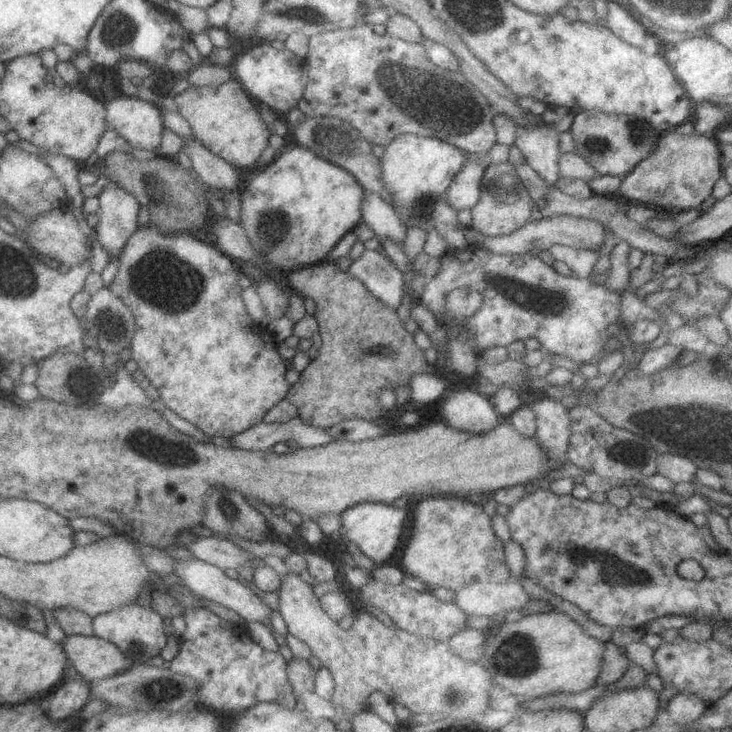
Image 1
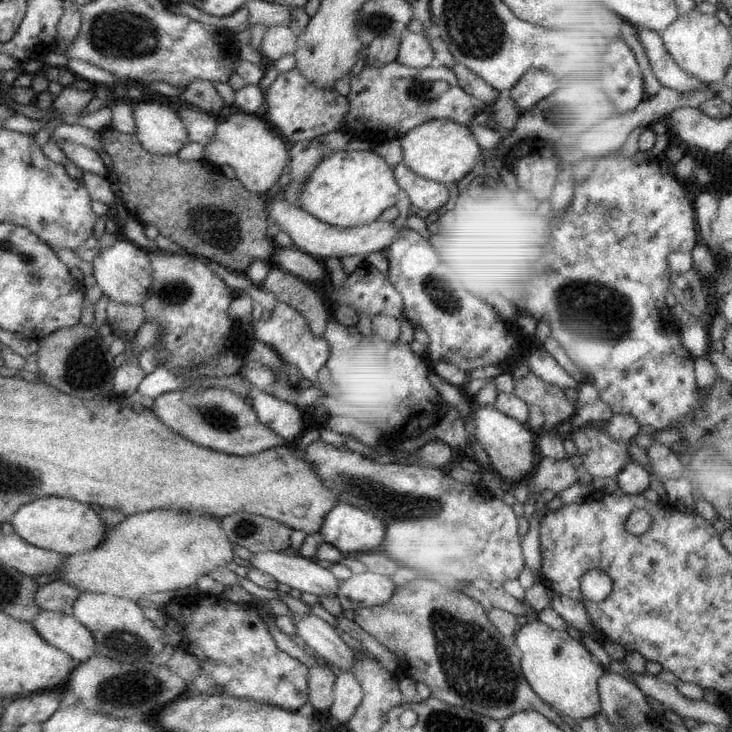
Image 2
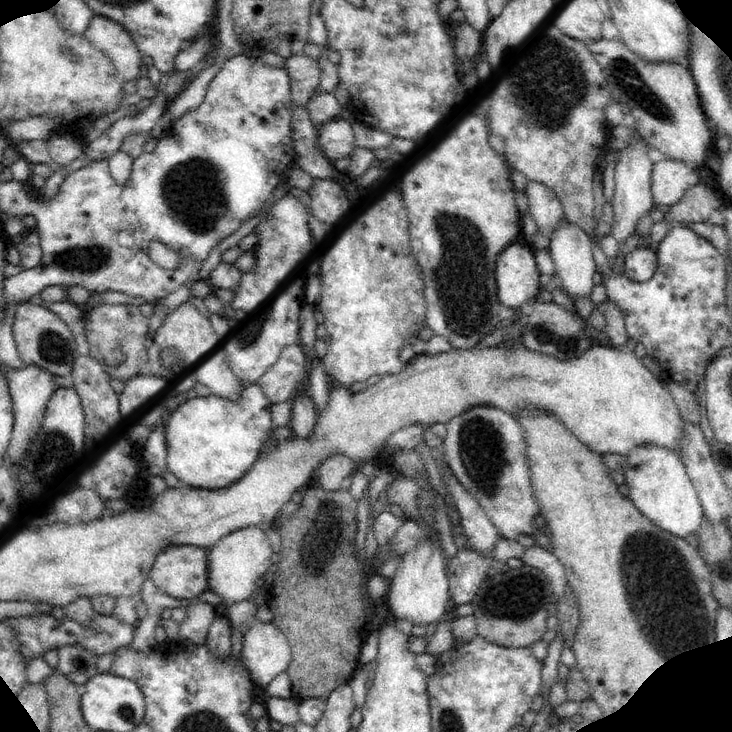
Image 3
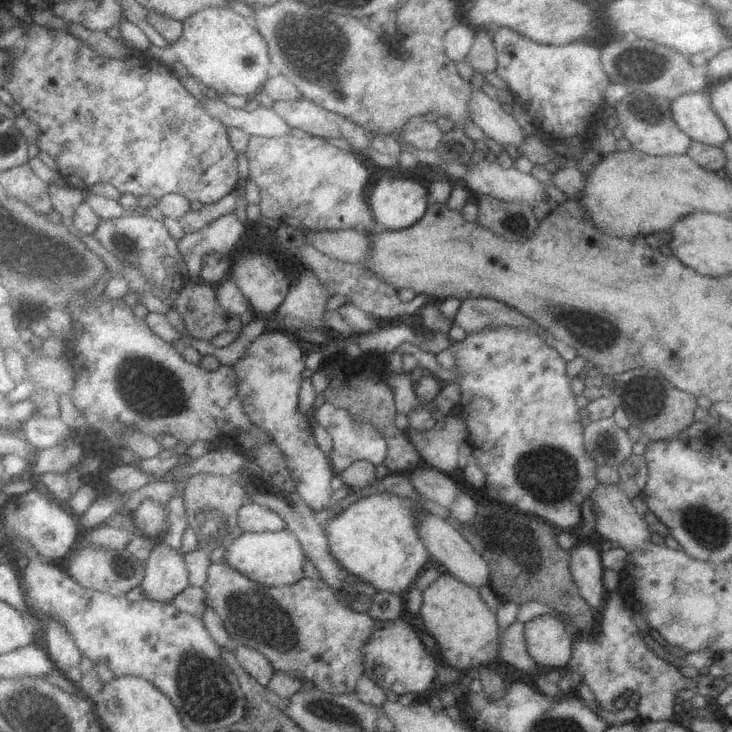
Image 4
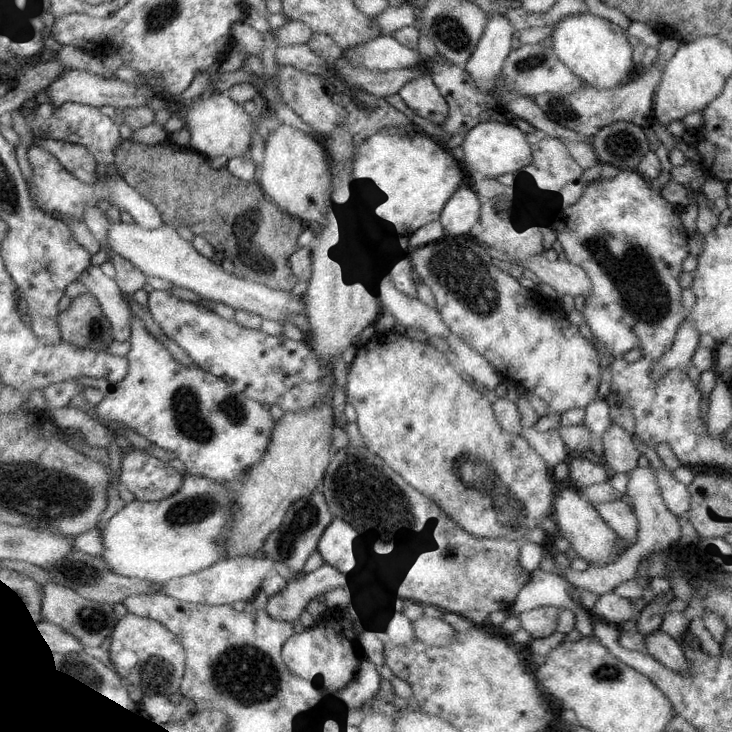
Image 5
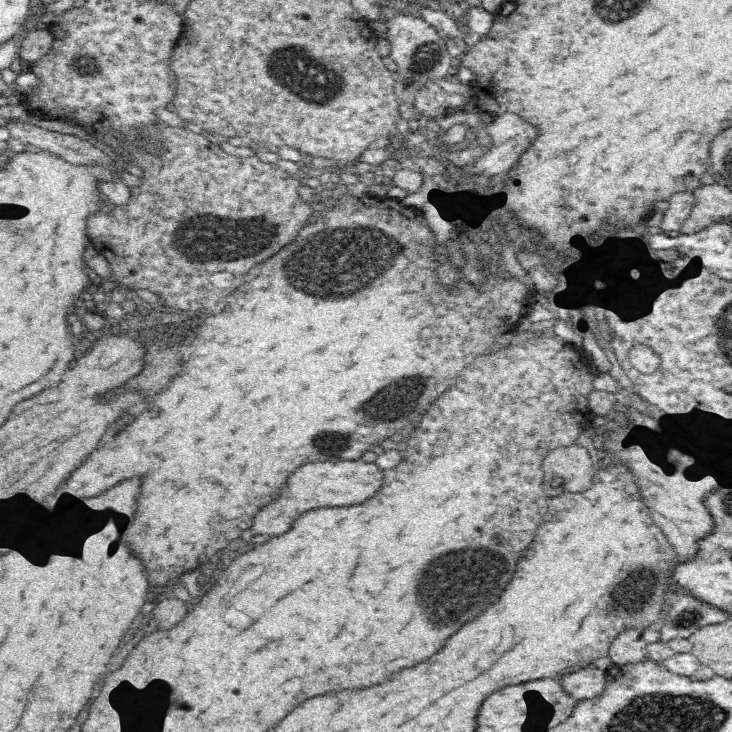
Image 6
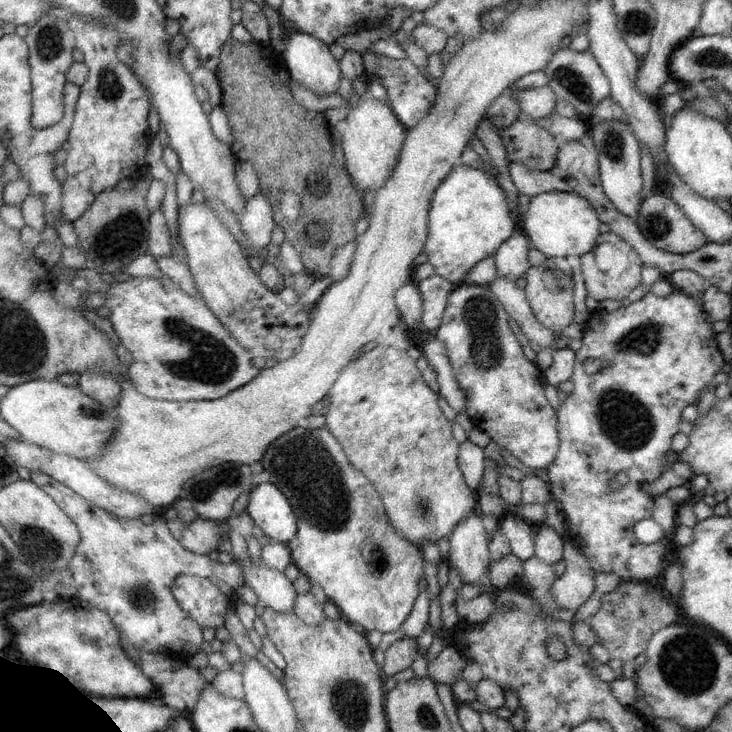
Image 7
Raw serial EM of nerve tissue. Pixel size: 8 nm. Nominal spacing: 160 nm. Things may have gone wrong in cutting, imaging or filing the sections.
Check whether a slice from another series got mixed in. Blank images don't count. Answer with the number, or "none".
6

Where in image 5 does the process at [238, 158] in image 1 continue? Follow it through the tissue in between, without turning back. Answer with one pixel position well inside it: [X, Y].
[295, 170]

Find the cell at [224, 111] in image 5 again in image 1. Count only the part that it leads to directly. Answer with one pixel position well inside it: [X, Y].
[140, 124]

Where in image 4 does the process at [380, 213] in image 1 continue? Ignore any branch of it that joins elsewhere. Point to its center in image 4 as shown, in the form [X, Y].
[269, 380]

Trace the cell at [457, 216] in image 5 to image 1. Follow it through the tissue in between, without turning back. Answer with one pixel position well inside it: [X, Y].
[465, 189]

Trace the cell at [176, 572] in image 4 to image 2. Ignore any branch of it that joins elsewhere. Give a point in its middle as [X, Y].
[535, 84]

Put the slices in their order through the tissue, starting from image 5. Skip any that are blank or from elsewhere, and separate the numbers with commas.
5, 7, 3, 2, 4, 1

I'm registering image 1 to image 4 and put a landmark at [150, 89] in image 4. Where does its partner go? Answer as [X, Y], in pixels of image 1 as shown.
[630, 605]

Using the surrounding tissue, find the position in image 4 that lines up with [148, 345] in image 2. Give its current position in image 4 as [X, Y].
[577, 415]

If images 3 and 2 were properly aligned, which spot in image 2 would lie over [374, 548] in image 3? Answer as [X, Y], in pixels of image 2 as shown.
[199, 273]

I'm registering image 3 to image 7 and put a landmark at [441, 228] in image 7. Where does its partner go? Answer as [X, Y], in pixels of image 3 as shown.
[230, 435]

